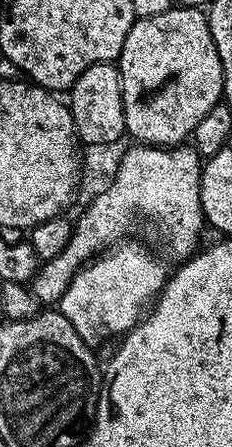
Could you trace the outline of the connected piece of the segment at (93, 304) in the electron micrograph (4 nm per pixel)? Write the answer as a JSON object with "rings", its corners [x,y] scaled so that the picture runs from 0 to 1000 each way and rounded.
{"rings":[[[556,532],[349,600],[250,673],[250,694],[375,770],[414,774],[427,761],[530,754],[599,725],[621,678],[629,685],[690,660],[728,615],[728,602],[707,602],[703,586],[672,582],[647,557],[616,555],[586,532]]]}

